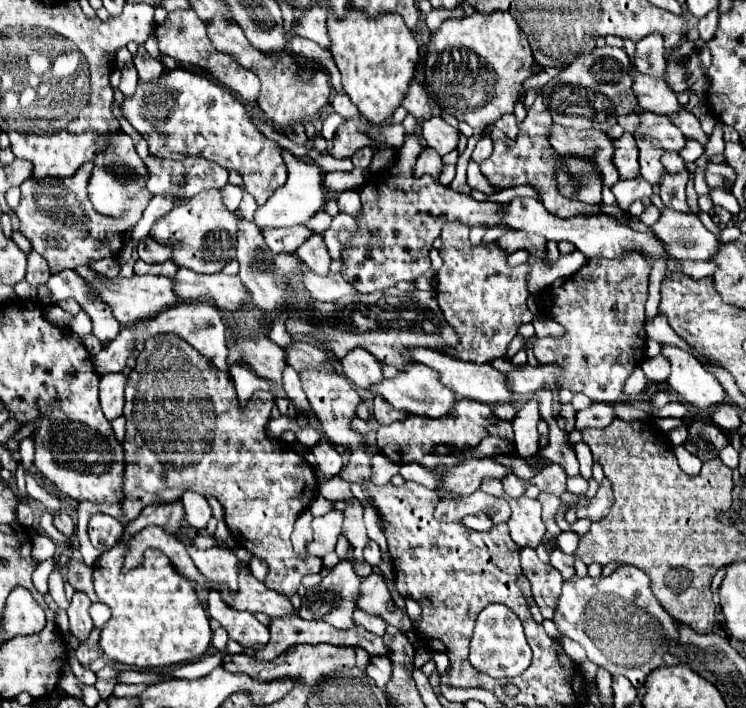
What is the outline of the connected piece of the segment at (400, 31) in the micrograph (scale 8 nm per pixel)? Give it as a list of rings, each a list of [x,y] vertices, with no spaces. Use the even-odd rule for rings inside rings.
[[[346,7],[342,19],[328,13],[328,35],[332,41],[330,53],[342,75],[346,95],[372,125],[382,125],[402,103],[408,81],[416,73],[420,53],[412,31],[398,13],[366,17],[366,13]]]

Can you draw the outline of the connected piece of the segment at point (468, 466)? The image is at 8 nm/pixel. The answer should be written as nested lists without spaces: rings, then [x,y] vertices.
[[[466,459],[464,463],[444,469],[436,467],[440,473],[444,473],[444,489],[454,491],[458,495],[474,493],[484,479],[504,479],[512,473],[512,469],[500,465],[494,459]]]

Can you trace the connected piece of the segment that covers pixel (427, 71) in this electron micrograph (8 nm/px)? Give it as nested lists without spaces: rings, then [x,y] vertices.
[[[476,11],[462,19],[446,19],[436,35],[432,35],[424,63],[424,83],[432,101],[436,101],[442,111],[454,115],[458,121],[466,121],[476,133],[480,133],[486,127],[492,127],[502,115],[514,113],[516,103],[524,99],[524,81],[532,75],[532,65],[534,57],[526,33],[518,27],[510,13],[496,11],[486,15]]]

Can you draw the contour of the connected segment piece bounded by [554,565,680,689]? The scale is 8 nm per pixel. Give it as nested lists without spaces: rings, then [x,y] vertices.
[[[620,565],[612,575],[608,577],[572,577],[564,581],[562,593],[558,599],[558,609],[554,615],[554,623],[558,631],[576,643],[580,643],[588,655],[588,659],[612,675],[624,675],[636,689],[644,687],[646,677],[656,669],[656,647],[666,641],[666,637],[678,635],[680,623],[670,617],[670,613],[656,601],[652,589],[650,589],[650,577],[632,567],[632,565]]]

